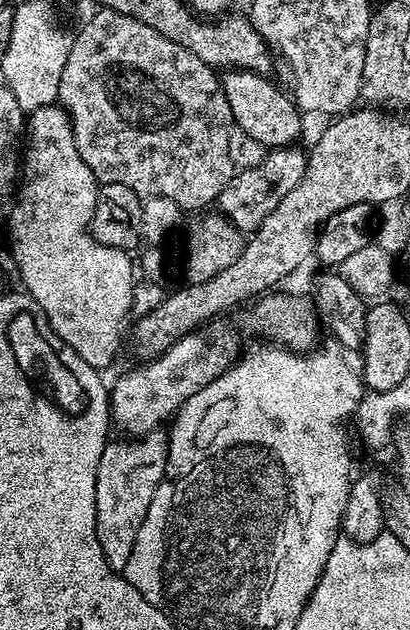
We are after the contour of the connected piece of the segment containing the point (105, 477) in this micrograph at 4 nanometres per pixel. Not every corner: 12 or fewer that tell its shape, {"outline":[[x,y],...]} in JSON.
{"outline":[[158,429],[108,441],[95,532],[121,573],[165,473]]}

